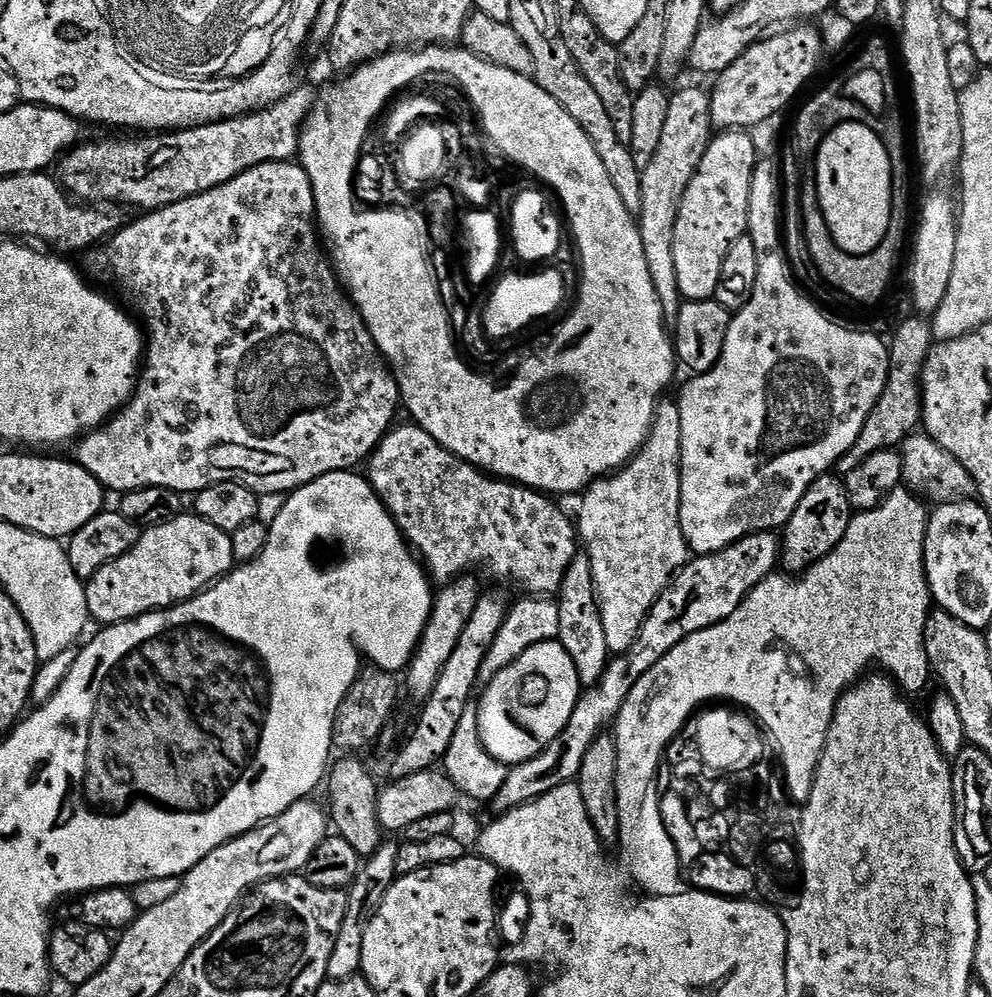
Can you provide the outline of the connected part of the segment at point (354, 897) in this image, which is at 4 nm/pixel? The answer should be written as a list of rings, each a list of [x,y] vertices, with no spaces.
[[[381,842],[375,854],[367,857],[361,863],[356,875],[356,881],[347,889],[346,914],[342,918],[342,926],[336,935],[334,950],[330,950],[327,979],[345,980],[360,972],[364,928],[368,925],[372,913],[375,912],[377,906],[382,902],[386,890],[390,890],[390,886],[398,879],[396,863],[398,862],[399,849],[399,843],[388,844],[388,842]]]

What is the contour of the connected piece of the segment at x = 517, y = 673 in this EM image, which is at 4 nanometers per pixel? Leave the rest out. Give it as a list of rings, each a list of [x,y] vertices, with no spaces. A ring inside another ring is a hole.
[[[559,639],[547,640],[538,646],[530,646],[510,666],[506,666],[492,680],[487,681],[484,697],[478,703],[478,726],[484,749],[496,760],[501,760],[506,765],[521,764],[534,758],[570,722],[574,714],[574,706],[582,695],[580,675],[570,658],[570,654],[559,642]]]

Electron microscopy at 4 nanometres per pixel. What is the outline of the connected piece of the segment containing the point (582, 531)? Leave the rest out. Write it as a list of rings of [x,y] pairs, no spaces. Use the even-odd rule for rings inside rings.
[[[664,398],[656,405],[652,429],[644,445],[623,468],[592,481],[583,493],[578,516],[578,536],[588,549],[592,577],[596,583],[596,599],[600,602],[602,630],[606,630],[609,653],[630,650],[640,636],[642,622],[650,614],[654,602],[666,590],[672,577],[690,560],[690,549],[680,525],[680,439],[682,418],[675,399]]]

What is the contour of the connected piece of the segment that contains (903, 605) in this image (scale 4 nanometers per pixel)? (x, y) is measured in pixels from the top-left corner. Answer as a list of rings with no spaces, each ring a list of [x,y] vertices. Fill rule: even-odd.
[[[901,486],[874,510],[853,515],[848,522],[848,529],[842,538],[842,542],[838,542],[838,546],[829,556],[822,558],[817,564],[813,564],[799,578],[793,578],[788,574],[768,576],[743,600],[738,606],[738,610],[734,610],[734,614],[730,614],[730,618],[726,618],[706,630],[698,630],[698,634],[690,634],[690,638],[678,642],[678,646],[674,646],[674,650],[670,650],[661,658],[658,666],[651,668],[634,685],[626,698],[626,702],[620,708],[612,728],[612,736],[616,742],[616,753],[618,754],[616,792],[620,802],[626,804],[626,807],[620,813],[620,826],[642,826],[642,814],[644,814],[644,804],[646,804],[646,798],[648,798],[648,786],[655,783],[659,770],[672,770],[672,766],[674,766],[674,746],[662,746],[662,744],[668,740],[672,732],[680,732],[680,730],[686,728],[688,710],[698,700],[704,700],[704,698],[708,700],[710,696],[716,696],[718,700],[724,700],[728,696],[734,706],[746,706],[750,712],[758,712],[760,718],[762,718],[760,724],[766,726],[776,736],[778,744],[782,744],[782,748],[778,748],[778,752],[786,754],[790,776],[801,785],[808,786],[811,785],[816,766],[820,762],[820,755],[824,752],[828,728],[832,725],[833,714],[836,713],[836,703],[849,686],[855,685],[869,671],[867,668],[871,664],[881,664],[882,667],[889,668],[889,670],[884,670],[891,673],[895,683],[905,693],[920,692],[927,686],[928,676],[930,677],[930,665],[928,655],[924,649],[924,627],[928,621],[930,611],[930,593],[928,579],[924,577],[924,539],[926,538],[930,512],[927,507],[925,509],[924,507],[926,507],[925,501],[919,495],[913,494],[907,487]]]

